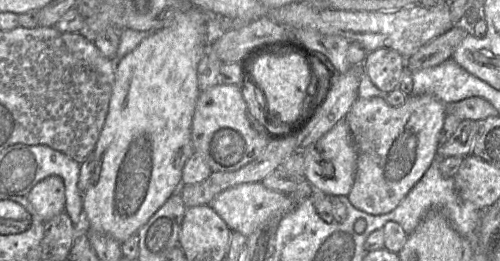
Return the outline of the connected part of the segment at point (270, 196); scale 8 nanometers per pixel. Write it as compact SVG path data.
M261 182L242 183L219 193L209 205L232 231L250 235L271 216L287 214L296 205L289 194L266 188Z

